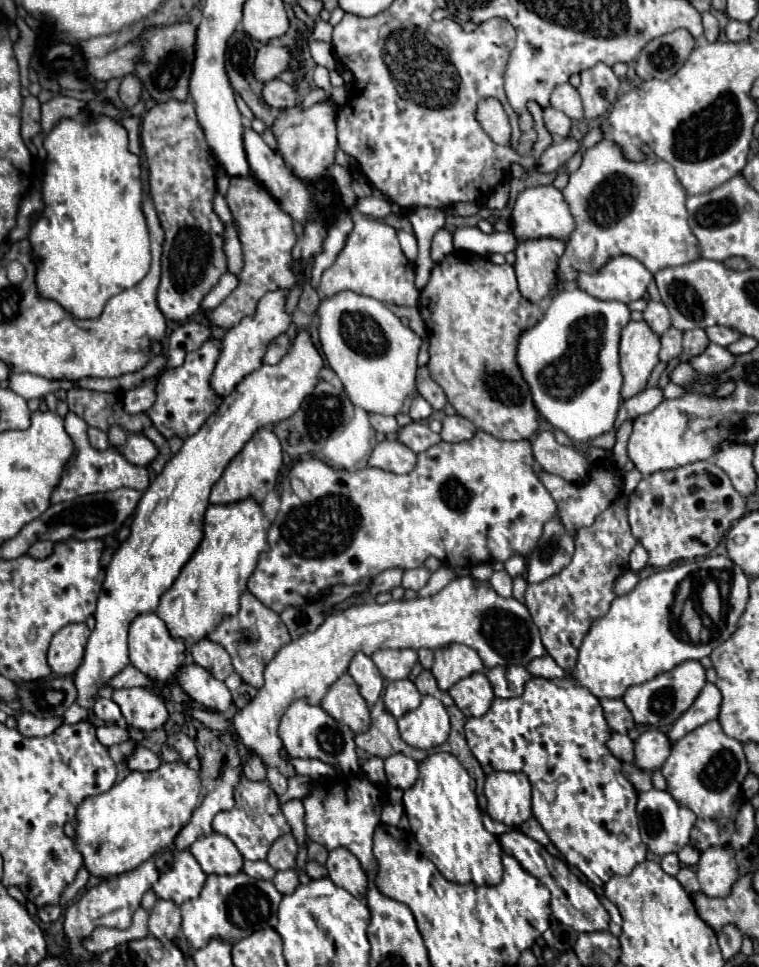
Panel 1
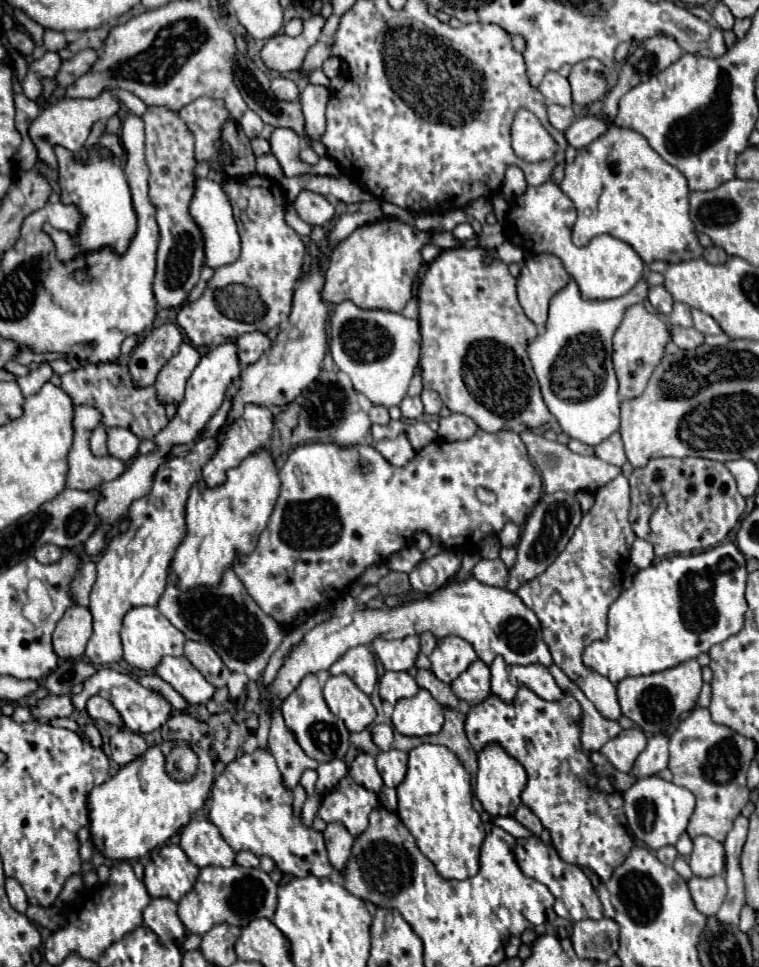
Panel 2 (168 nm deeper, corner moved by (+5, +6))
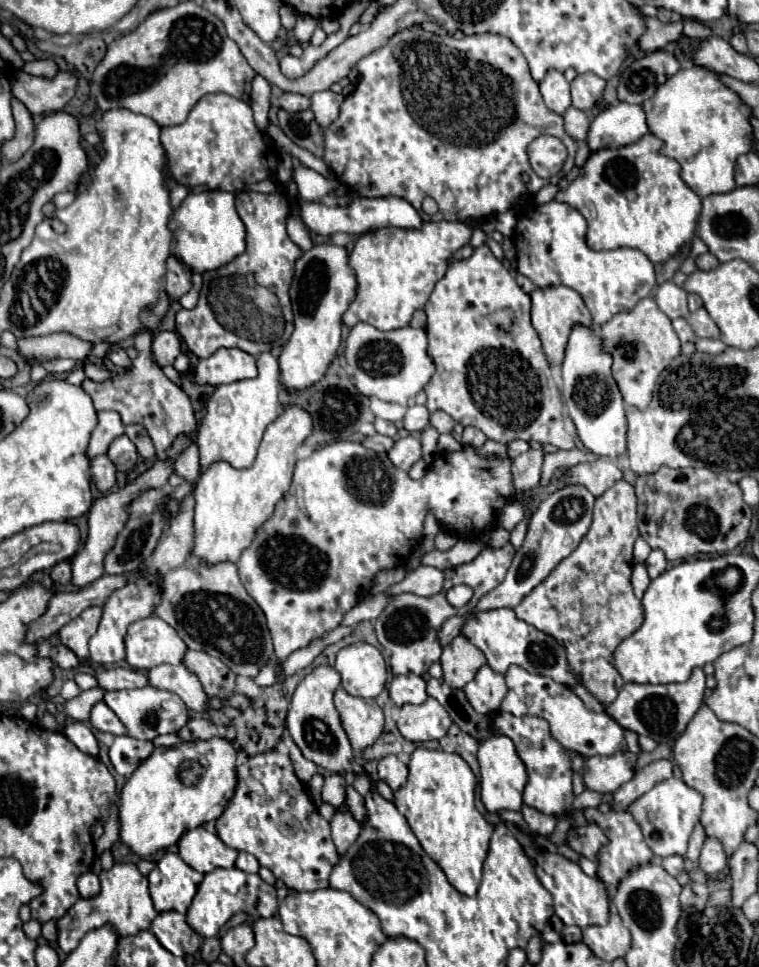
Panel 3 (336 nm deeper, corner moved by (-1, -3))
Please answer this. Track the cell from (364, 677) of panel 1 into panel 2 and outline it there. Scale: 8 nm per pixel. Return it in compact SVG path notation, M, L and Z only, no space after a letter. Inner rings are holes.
M351 647L329 671L331 675L349 675L353 679L353 683L367 695L373 693L375 685L377 685L377 669L375 669L375 657L373 653L363 647Z

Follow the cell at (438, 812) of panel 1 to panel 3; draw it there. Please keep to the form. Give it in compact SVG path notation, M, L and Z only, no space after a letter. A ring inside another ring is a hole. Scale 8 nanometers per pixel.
M419 746L411 754L407 782L395 792L393 800L395 808L407 818L423 850L443 868L451 886L467 896L473 896L481 884L481 868L495 830L475 808L475 786L477 778L459 754Z

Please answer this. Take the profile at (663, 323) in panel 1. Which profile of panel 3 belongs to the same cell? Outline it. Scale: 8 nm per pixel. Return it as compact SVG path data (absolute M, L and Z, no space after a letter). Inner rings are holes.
M663 282L655 292L655 302L671 320L689 316L687 292L683 290L683 286L677 286L673 282Z

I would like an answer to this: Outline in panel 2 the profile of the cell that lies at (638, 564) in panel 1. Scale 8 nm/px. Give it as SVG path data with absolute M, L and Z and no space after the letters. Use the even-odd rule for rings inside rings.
M635 539L633 547L631 547L631 557L629 561L637 567L637 569L645 569L653 563L655 555L653 555L653 545L643 541L643 539Z

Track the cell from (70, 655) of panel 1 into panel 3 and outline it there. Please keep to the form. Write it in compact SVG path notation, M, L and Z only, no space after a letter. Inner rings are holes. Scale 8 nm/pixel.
M91 606L83 610L79 618L71 620L67 626L63 626L63 630L59 630L61 642L67 648L71 648L79 658L87 658L89 656L87 642L97 632L99 620L101 620L101 606Z

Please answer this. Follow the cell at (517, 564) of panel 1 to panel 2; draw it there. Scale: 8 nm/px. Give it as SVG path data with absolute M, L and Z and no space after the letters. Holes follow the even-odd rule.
M507 523L499 533L501 547L515 547L517 541L519 541L519 527L515 523Z

